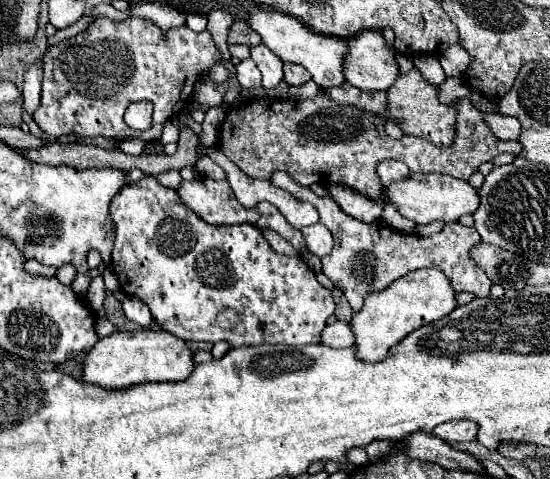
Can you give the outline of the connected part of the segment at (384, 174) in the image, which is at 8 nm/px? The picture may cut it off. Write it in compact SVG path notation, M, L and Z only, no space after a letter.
M382 161L376 165L376 173L378 173L382 185L388 185L388 183L394 183L394 181L408 177L410 171L402 161Z

